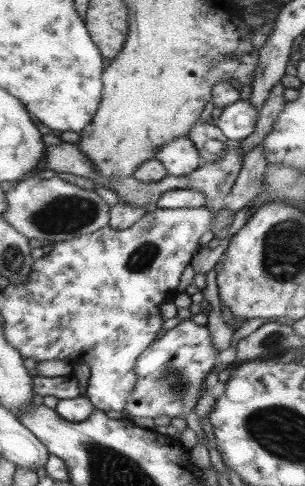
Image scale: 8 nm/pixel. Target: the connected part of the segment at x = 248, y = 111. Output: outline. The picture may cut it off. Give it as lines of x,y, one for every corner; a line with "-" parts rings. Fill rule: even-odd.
239,99
222,109
215,126
228,140
242,140
255,129
257,115
249,101

